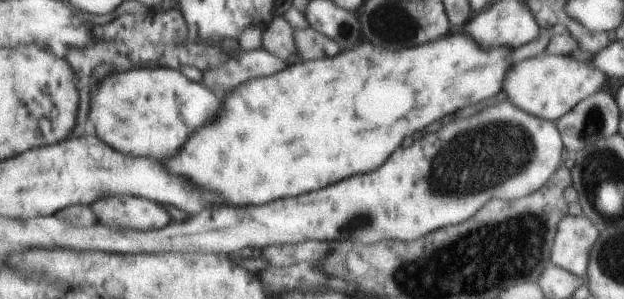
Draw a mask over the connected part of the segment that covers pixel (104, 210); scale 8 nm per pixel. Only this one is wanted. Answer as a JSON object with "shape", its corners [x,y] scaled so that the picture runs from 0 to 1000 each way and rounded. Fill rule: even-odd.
{"shape":[[[178,656],[155,676],[149,702],[162,729],[162,742],[178,763],[245,769],[245,763],[261,763],[271,749],[268,702],[232,662]]]}

